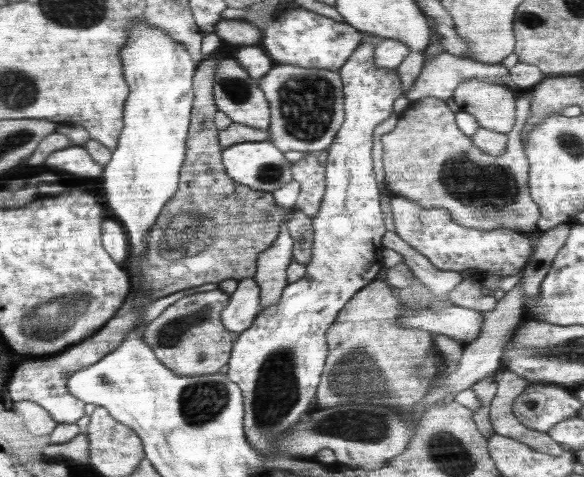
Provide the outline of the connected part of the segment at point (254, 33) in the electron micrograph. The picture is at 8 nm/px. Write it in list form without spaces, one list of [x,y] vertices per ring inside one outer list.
[[[221,18],[214,24],[213,33],[222,43],[232,46],[254,46],[261,42],[262,30],[246,20]]]

